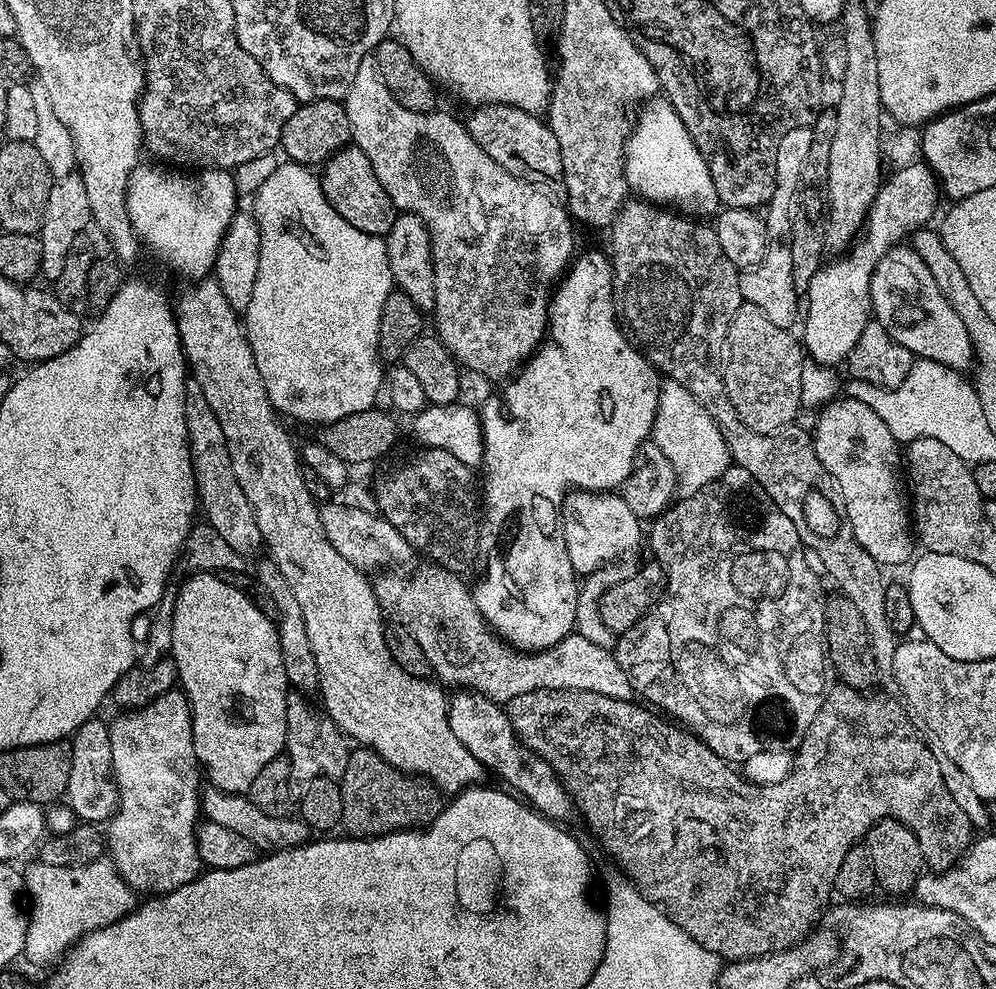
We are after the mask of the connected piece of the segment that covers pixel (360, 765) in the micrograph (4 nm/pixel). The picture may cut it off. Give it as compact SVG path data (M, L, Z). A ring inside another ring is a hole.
M356 746L348 753L348 765L339 781L342 794L342 828L352 838L384 836L387 832L402 832L410 828L427 826L444 809L446 800L439 788L431 780L411 772L404 772L386 762L371 748Z

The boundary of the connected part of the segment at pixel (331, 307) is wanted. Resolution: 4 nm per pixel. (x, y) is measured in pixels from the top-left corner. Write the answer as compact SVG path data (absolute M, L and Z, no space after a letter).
M281 162L274 170L274 174L270 174L270 178L262 182L262 186L254 193L253 200L256 201L253 202L251 211L260 223L260 257L254 294L248 303L248 311L243 313L242 323L248 333L248 345L252 348L258 374L262 374L262 382L266 386L266 394L272 407L285 417L293 416L304 424L316 424L315 426L333 424L355 412L365 412L367 408L377 403L376 395L379 392L381 395L382 385L386 380L378 346L378 326L382 322L382 306L393 292L394 285L390 274L390 262L386 258L384 237L366 234L350 226L350 222L346 222L346 218L342 218L342 214L338 214L334 206L330 206L330 202L326 202L326 194L322 194L319 175L311 167L303 164Z

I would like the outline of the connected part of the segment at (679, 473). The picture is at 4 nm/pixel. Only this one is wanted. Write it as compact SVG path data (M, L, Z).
M665 379L660 385L658 410L654 414L650 440L658 446L658 450L662 450L662 454L666 454L666 458L670 458L681 497L702 490L702 486L706 486L711 480L717 480L733 463L715 418L699 404L690 390L674 380Z

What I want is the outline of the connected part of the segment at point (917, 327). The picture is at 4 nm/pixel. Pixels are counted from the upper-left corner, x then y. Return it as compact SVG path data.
M911 246L894 247L880 259L872 274L870 294L874 319L884 327L886 334L890 334L890 338L894 338L894 342L906 346L906 350L910 350L913 357L933 360L942 366L957 370L973 367L970 334L966 334L966 326L962 326L962 318L958 318L958 314L954 314L954 306L950 306L950 302L942 298L942 290L938 290L938 282L934 282L934 274L930 274L926 262L922 262L920 255Z

